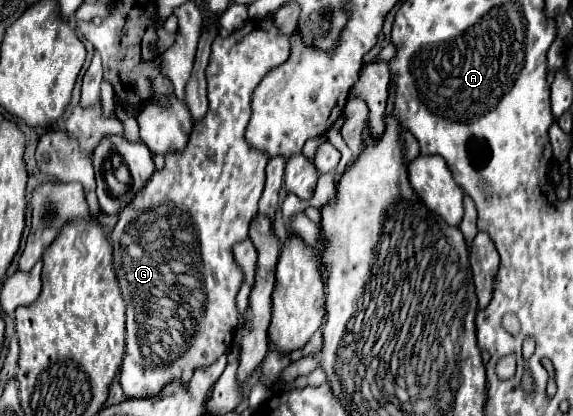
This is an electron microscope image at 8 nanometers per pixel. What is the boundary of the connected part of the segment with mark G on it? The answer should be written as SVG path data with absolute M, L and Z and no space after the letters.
M251 19L243 29L239 29L237 33L231 33L227 39L217 37L211 45L211 59L209 59L209 65L205 71L205 75L207 75L207 99L209 99L207 115L201 121L193 121L193 131L189 135L189 143L185 145L185 149L169 151L165 155L165 167L161 171L155 171L149 177L147 185L119 213L119 221L111 233L111 243L113 243L113 265L115 265L115 273L117 273L117 281L119 281L125 305L127 305L127 345L125 345L121 373L119 373L119 383L121 383L121 389L123 389L127 399L155 397L157 393L161 393L161 389L165 385L169 385L173 381L181 381L183 385L187 385L197 369L207 369L211 363L215 363L217 357L221 357L229 351L229 345L231 345L233 333L235 333L235 325L237 325L235 297L237 297L241 283L243 283L241 269L233 261L233 245L247 239L249 225L257 215L257 205L259 205L263 185L265 185L265 165L269 161L267 153L253 149L245 139L245 127L247 127L249 113L251 113L251 95L253 95L255 87L261 83L261 79L265 77L265 73L273 71L277 65L283 65L289 59L289 55L291 55L289 39L281 37L281 33L277 33L277 27L273 25L271 19L257 19L257 21Z

